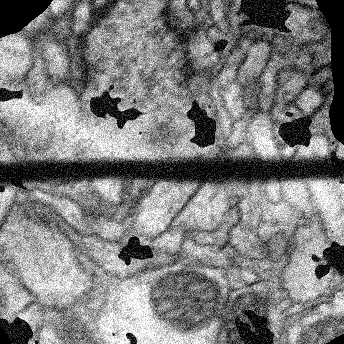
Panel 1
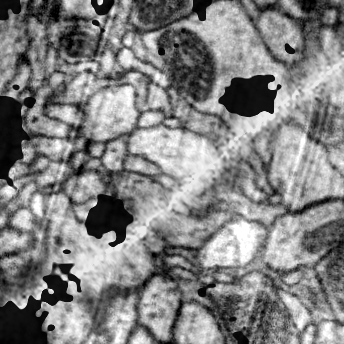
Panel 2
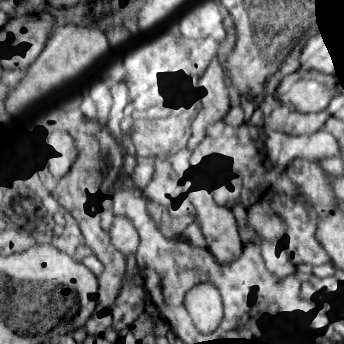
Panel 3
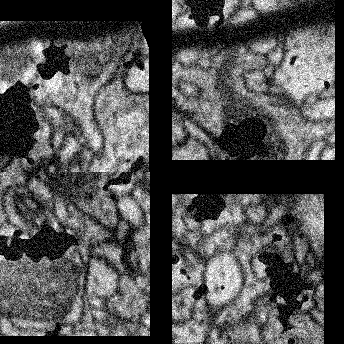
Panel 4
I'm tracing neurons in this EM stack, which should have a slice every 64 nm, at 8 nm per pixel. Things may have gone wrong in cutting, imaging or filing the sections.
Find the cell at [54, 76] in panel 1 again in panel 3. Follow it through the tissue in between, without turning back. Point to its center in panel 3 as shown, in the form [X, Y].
[343, 107]

